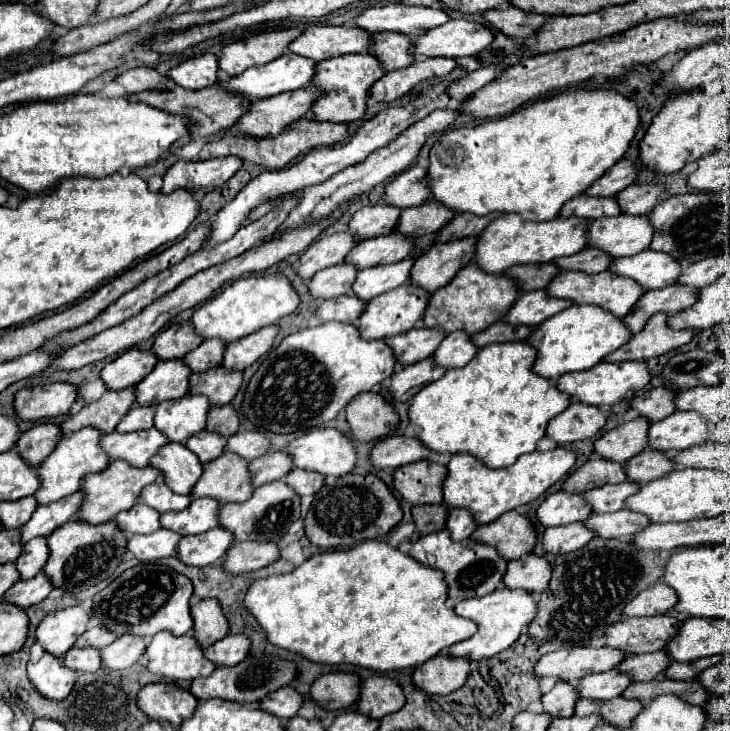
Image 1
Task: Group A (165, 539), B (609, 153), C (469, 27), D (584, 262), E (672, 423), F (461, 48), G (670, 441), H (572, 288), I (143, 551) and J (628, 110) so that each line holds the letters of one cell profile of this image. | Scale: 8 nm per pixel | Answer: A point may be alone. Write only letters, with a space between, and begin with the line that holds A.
A I
B J
C F
D
E G
H

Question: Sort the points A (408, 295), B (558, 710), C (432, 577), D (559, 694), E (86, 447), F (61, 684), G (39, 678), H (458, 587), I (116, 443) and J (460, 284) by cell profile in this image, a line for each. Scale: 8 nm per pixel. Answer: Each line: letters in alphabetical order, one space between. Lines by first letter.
A
B D
C
E
F G
H
I
J

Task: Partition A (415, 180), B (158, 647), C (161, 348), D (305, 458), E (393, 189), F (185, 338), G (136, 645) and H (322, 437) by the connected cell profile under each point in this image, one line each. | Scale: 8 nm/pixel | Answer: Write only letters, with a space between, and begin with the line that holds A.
A E
B
C F
D H
G

